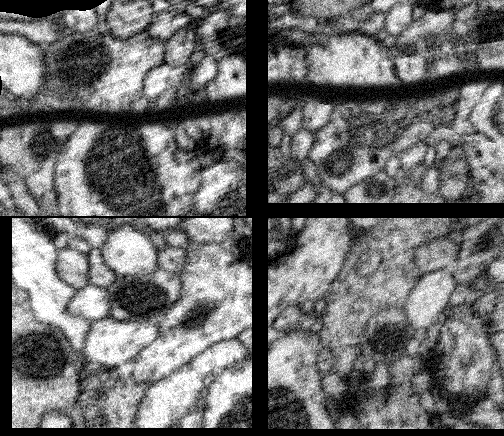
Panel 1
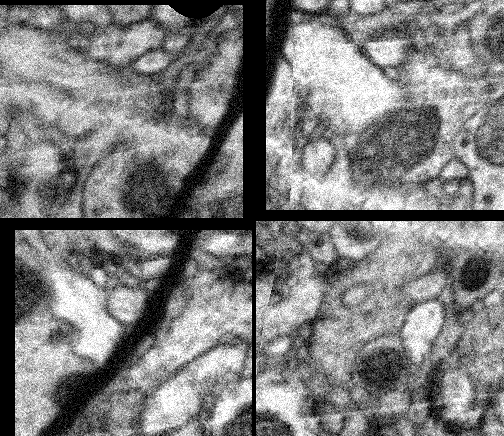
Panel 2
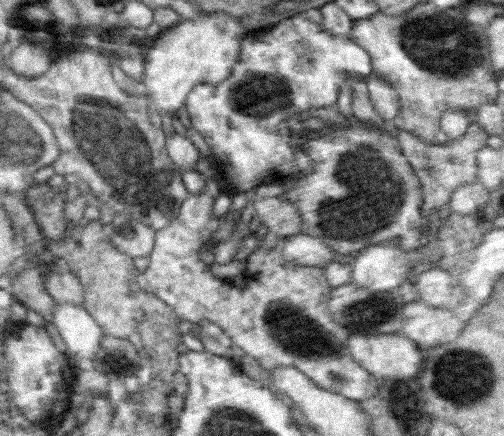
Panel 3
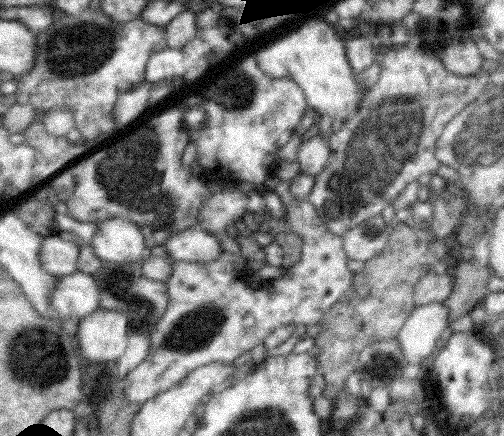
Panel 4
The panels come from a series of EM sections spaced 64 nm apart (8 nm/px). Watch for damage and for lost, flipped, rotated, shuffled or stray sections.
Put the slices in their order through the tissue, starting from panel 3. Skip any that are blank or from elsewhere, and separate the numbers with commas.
3, 4, 1, 2

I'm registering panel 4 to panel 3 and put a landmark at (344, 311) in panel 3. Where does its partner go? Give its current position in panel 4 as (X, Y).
(146, 306)

